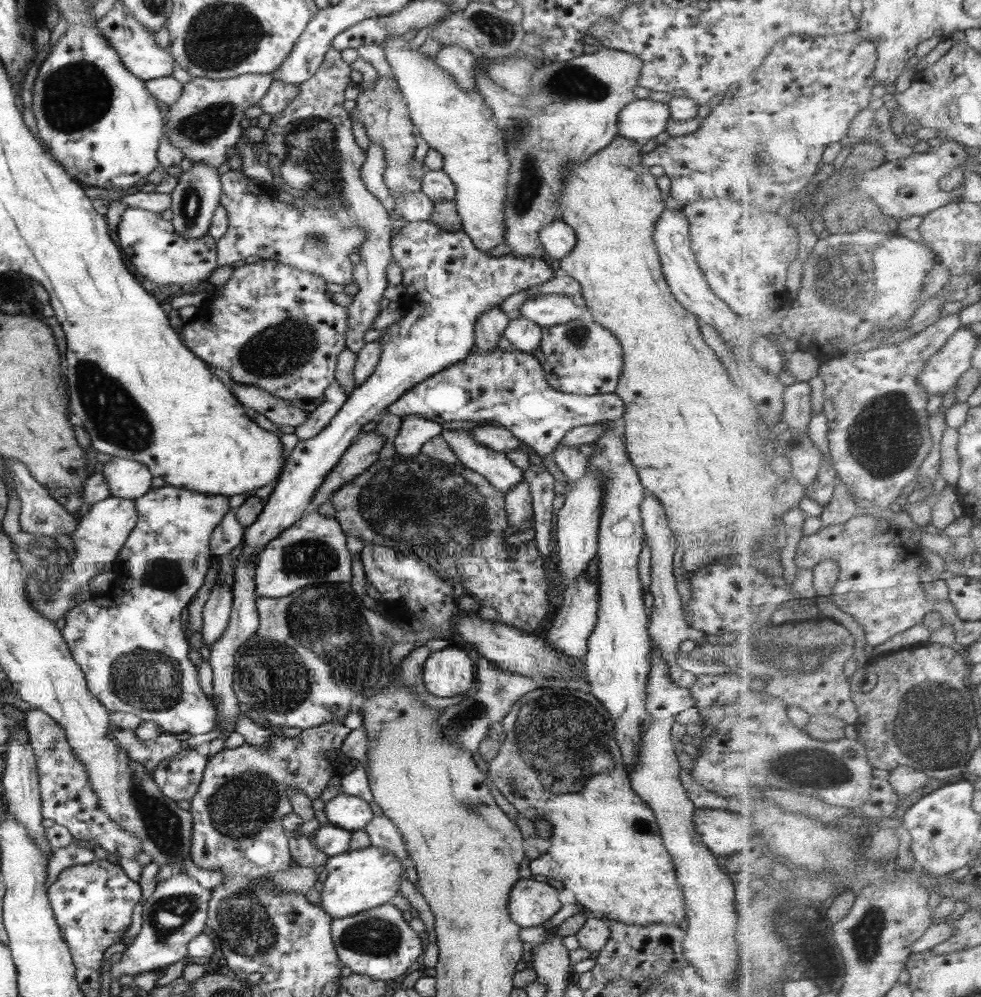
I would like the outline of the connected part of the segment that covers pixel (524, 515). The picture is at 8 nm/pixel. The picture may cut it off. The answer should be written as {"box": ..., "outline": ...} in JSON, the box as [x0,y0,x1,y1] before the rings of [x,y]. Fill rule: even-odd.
{"box":[505,479,533,531],"outline":[[[526,479],[505,492],[505,511],[509,520],[509,526],[516,526],[518,531],[533,528],[533,504],[530,485]]]}

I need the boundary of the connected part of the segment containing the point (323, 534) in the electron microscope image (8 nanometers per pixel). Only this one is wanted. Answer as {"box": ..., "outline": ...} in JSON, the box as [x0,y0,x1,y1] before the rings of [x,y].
{"box":[254,509,353,599],"outline":[[[310,509],[258,553],[254,571],[255,595],[272,599],[285,598],[292,592],[313,584],[350,582],[353,578],[351,563],[346,534],[341,529],[341,524],[334,517]]]}

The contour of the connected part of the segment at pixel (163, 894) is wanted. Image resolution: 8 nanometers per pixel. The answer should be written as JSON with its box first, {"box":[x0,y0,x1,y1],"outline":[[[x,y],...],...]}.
{"box":[111,872,211,980],"outline":[[[185,872],[160,881],[153,895],[143,904],[141,931],[122,952],[120,961],[112,963],[111,980],[118,980],[126,974],[136,976],[144,971],[168,967],[187,956],[188,943],[206,930],[211,891]]]}

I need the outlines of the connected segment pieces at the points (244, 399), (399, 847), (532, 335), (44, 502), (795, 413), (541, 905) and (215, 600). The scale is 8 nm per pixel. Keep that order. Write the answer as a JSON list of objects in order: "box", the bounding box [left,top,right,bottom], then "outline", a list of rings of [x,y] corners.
[{"box":[222,375,309,428],"outline":[[[223,375],[222,377],[227,381],[242,406],[251,408],[278,426],[294,426],[296,428],[302,426],[309,419],[309,412],[292,406],[287,400],[278,398],[255,386],[234,382],[226,379]]]},{"box":[363,815,409,863],"outline":[[[386,815],[375,816],[363,830],[368,834],[372,845],[394,853],[402,862],[408,863],[409,856],[402,835]]]},{"box":[503,315,541,354],"outline":[[[515,315],[504,329],[503,336],[517,348],[516,350],[533,354],[541,341],[541,326],[522,315]]]},{"box":[4,458,79,537],"outline":[[[4,458],[4,464],[9,464],[14,488],[20,498],[21,512],[19,522],[21,529],[29,534],[42,534],[47,537],[55,537],[56,534],[72,536],[78,526],[79,520],[73,517],[57,500],[54,500],[48,491],[31,475],[25,464],[13,458]]]},{"box":[785,380,812,431],"outline":[[[797,380],[787,387],[785,399],[787,402],[785,426],[808,431],[808,426],[812,422],[812,386],[810,386],[810,382]]]},{"box":[507,878,562,928],"outline":[[[521,878],[510,891],[507,907],[518,926],[532,928],[543,925],[562,905],[558,890],[548,882]]]},{"box":[202,585,233,646],"outline":[[[215,585],[204,605],[202,635],[206,646],[213,645],[224,635],[232,613],[233,593],[231,586]]]}]

